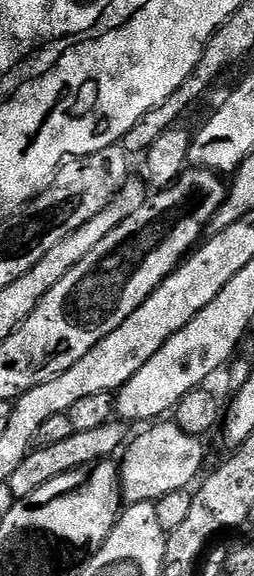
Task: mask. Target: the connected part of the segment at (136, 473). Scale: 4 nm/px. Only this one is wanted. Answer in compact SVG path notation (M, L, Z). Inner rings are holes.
M154 423L143 428L146 430L134 442L131 440L121 454L122 500L126 505L145 501L156 502L164 495L168 495L168 491L190 489L203 472L202 464L206 461L203 442L185 433L179 425L162 424L166 423Z

